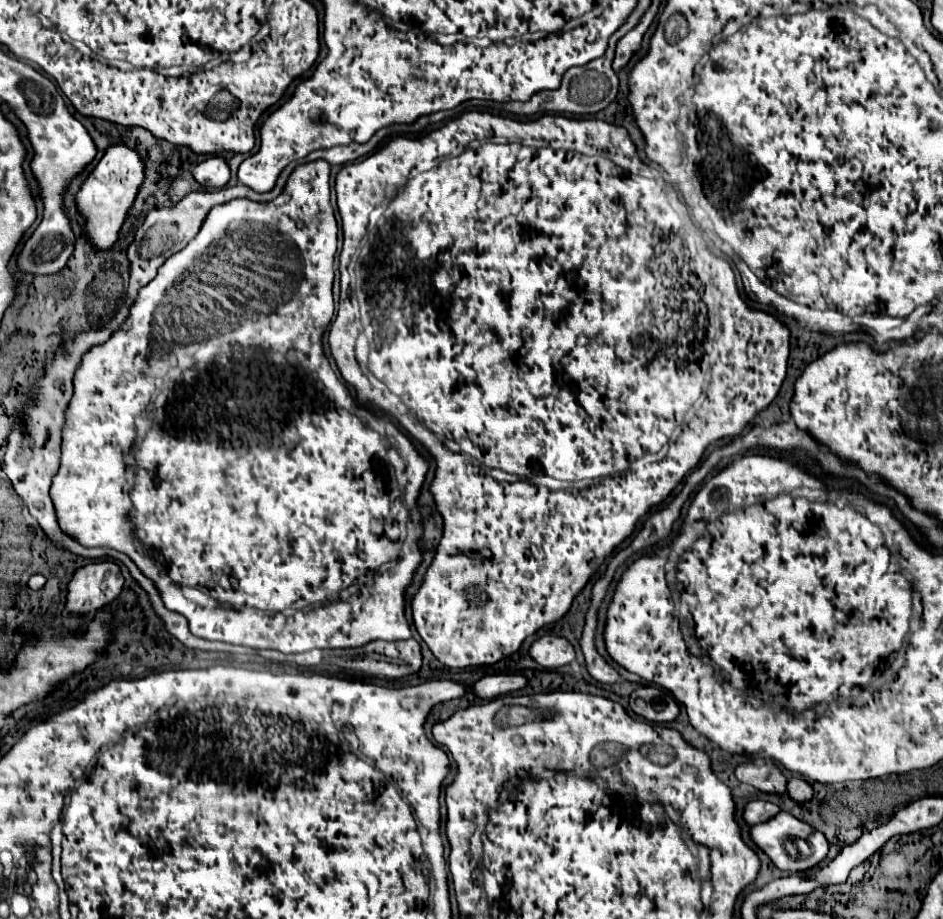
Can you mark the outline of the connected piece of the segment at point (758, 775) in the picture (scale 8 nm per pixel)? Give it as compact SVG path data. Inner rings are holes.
M753 761L753 763L741 763L735 769L735 775L739 781L753 785L759 791L765 793L779 793L783 795L787 791L787 777L773 761Z

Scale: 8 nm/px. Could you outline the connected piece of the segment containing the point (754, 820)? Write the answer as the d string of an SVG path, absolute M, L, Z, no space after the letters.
M757 799L757 801L749 801L749 803L747 803L747 807L745 807L745 811L743 811L743 817L745 817L745 821L747 821L749 825L757 825L757 823L769 821L769 819L775 817L779 811L781 811L779 805L775 805L775 803L771 803L771 801L761 801L761 799Z

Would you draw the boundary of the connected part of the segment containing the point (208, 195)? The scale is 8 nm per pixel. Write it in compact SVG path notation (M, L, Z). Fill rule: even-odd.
M235 185L235 187L215 189L215 191L191 191L175 207L151 211L137 233L145 233L155 223L173 223L177 229L175 229L175 243L171 247L177 253L195 237L195 233L199 233L207 213L215 205L227 203L235 197L247 197L253 201L259 199L259 195L245 185Z

